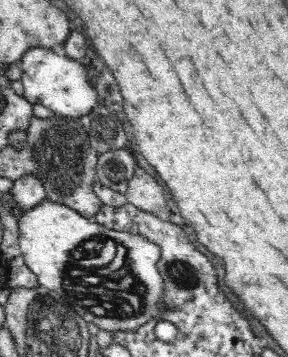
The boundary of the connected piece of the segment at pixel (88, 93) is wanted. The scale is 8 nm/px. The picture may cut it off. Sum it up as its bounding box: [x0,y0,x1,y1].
[17,47,99,118]

